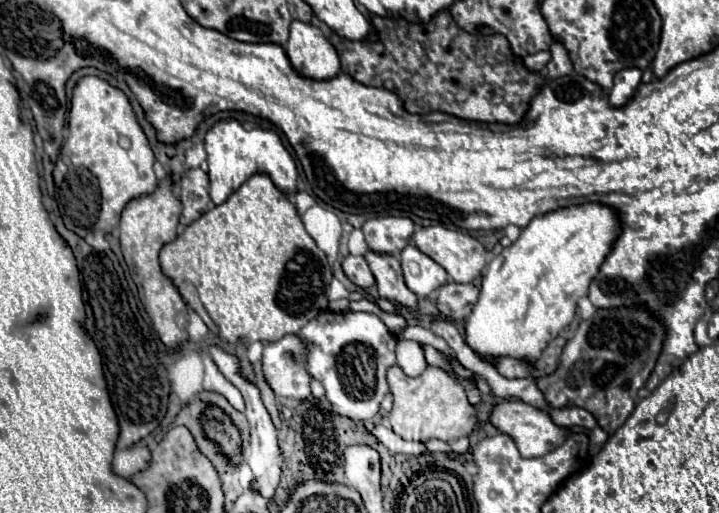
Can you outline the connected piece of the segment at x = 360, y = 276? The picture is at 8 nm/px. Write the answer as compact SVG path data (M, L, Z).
M347 256L345 260L343 260L343 272L345 272L345 276L353 282L353 284L357 284L359 288L371 288L373 284L375 284L375 278L373 278L373 274L371 274L371 268L369 268L369 264L367 264L367 260L363 258L363 256Z

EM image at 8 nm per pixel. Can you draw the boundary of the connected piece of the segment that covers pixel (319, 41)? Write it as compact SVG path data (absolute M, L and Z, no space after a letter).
M291 22L291 34L285 48L291 66L305 78L325 80L339 72L339 58L335 48L317 26L305 22Z

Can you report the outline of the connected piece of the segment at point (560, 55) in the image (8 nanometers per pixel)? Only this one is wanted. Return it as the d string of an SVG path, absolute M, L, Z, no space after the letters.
M555 40L551 44L549 52L551 52L551 62L547 64L547 70L549 70L551 78L559 78L559 76L573 72L573 64L571 64L571 58L567 56L567 48L563 48L563 44L559 44L559 40Z

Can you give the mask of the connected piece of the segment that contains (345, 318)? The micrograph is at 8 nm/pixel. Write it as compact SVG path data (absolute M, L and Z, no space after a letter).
M321 312L297 334L305 346L305 364L311 378L319 380L335 414L349 420L371 420L389 392L385 372L395 364L397 340L387 326L365 312Z

